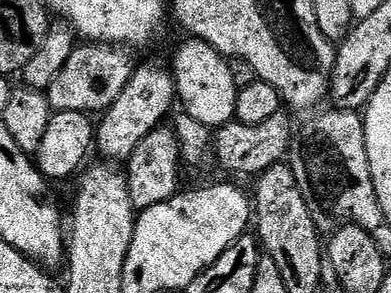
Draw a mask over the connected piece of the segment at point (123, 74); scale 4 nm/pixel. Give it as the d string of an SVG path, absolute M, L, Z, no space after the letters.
M89 43L78 44L71 51L71 59L67 59L63 71L55 75L55 80L47 90L49 106L54 113L79 111L90 115L101 115L114 105L119 95L123 95L123 87L127 87L133 74L134 62L124 61L123 58L116 57L108 51L113 52L105 47L94 47Z

